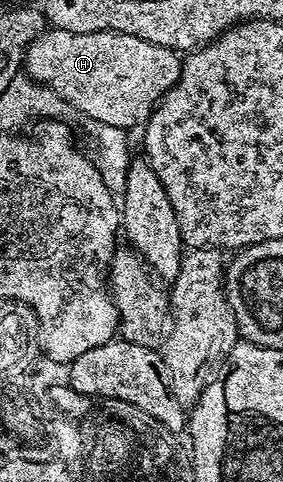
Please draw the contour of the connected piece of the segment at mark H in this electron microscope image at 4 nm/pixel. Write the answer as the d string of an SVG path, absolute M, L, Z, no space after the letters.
M49 28L29 46L25 54L24 69L33 81L51 87L64 100L66 107L73 109L74 106L79 113L94 118L101 126L114 126L129 132L132 131L132 126L141 128L149 121L163 95L179 80L182 61L182 55L178 51L123 32L104 30L80 34Z

